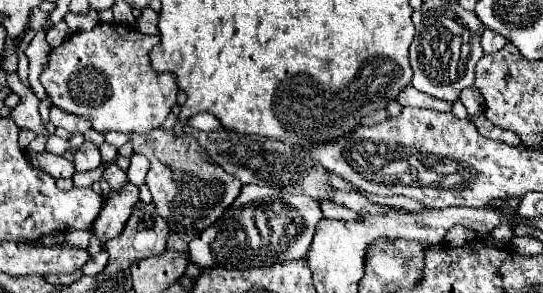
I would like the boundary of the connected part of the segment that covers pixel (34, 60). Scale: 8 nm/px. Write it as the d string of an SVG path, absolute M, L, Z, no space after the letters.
M39 31L35 33L33 41L29 43L29 47L25 49L25 55L29 57L29 75L28 80L31 85L33 93L37 95L39 101L42 101L46 95L44 87L39 81L39 73L43 71L43 65L47 61L47 53L49 53L49 45L45 41L45 33Z

